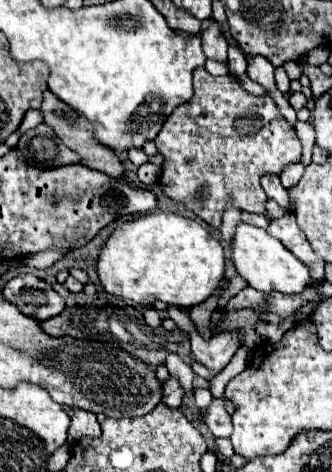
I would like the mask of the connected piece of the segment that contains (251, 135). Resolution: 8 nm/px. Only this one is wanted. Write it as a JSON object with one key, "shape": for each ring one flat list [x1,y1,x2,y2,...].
{"shape":[[197,69,193,73,193,87,195,95,191,101,179,105,169,119,163,123,163,129,155,137,157,151,163,155,163,167,159,175,159,189,173,199,175,203,181,203,189,211,193,211,199,219,213,227,221,227,221,215,227,209,227,203,231,199,231,205,239,211,249,211,257,215,265,215,265,201,267,195,259,183,259,179,265,173,281,173,285,165,297,163,301,157,301,143,293,131,293,127,285,121,285,117,279,113,275,101,271,97,255,97,247,93,237,77,223,75,213,77,205,69]]}

